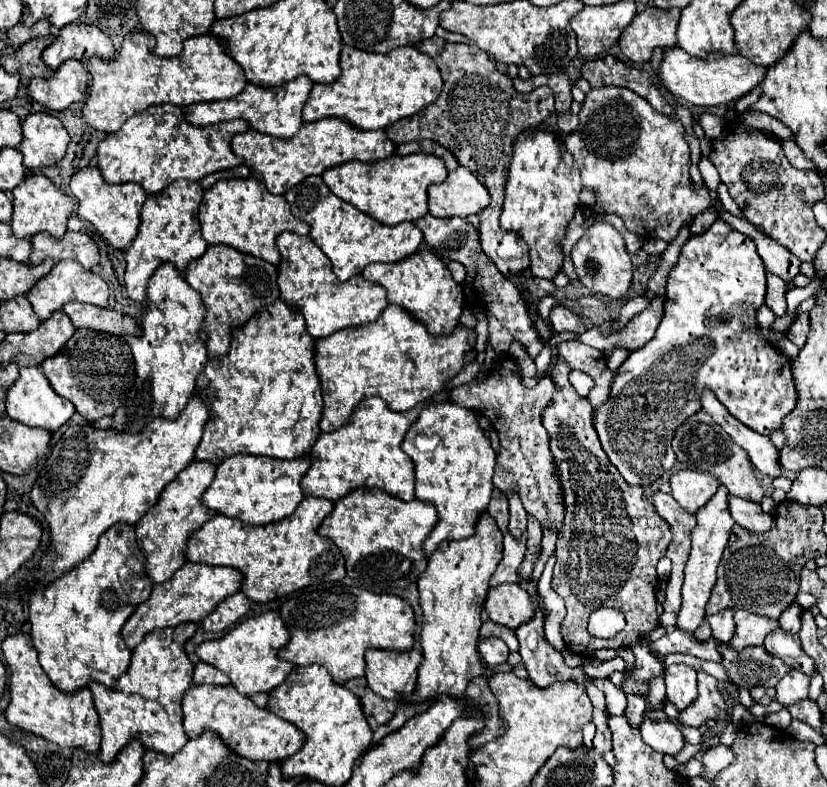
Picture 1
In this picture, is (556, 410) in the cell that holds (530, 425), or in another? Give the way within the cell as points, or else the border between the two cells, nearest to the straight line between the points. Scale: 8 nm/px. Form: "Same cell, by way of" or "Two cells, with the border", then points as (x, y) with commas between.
Two cells, with the border (553, 383), (555, 384), (556, 391), (548, 402), (547, 407), (541, 411), (540, 416), (544, 430), (547, 430), (548, 433), (549, 447)

